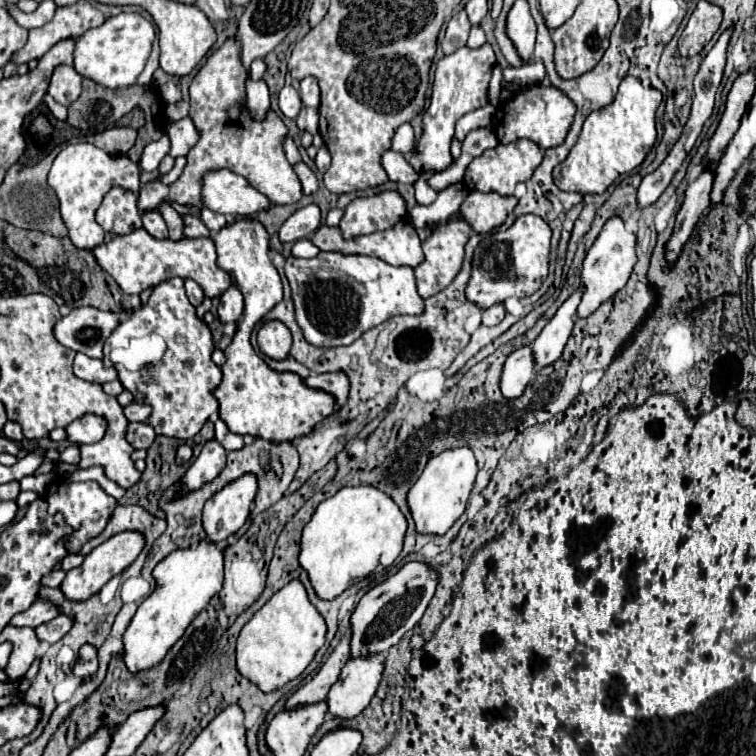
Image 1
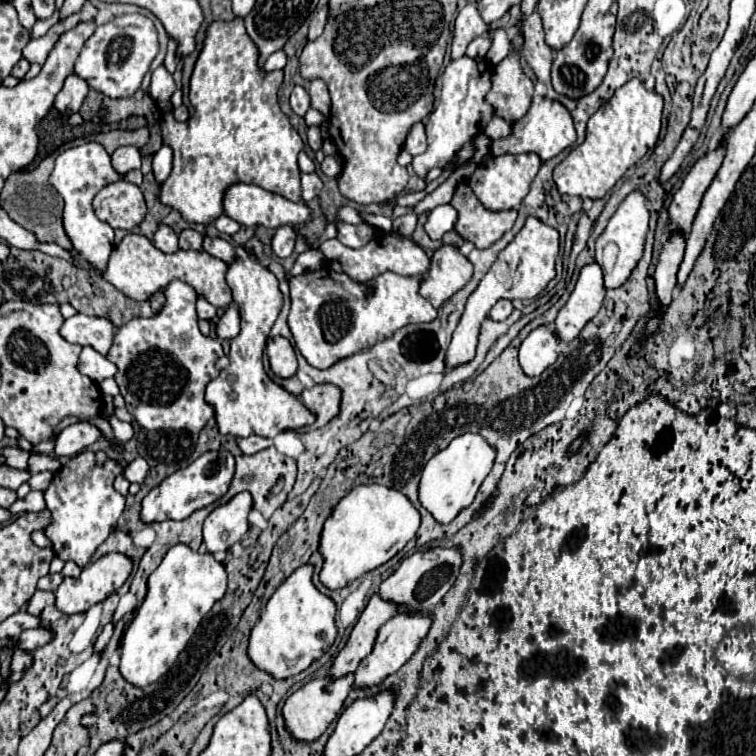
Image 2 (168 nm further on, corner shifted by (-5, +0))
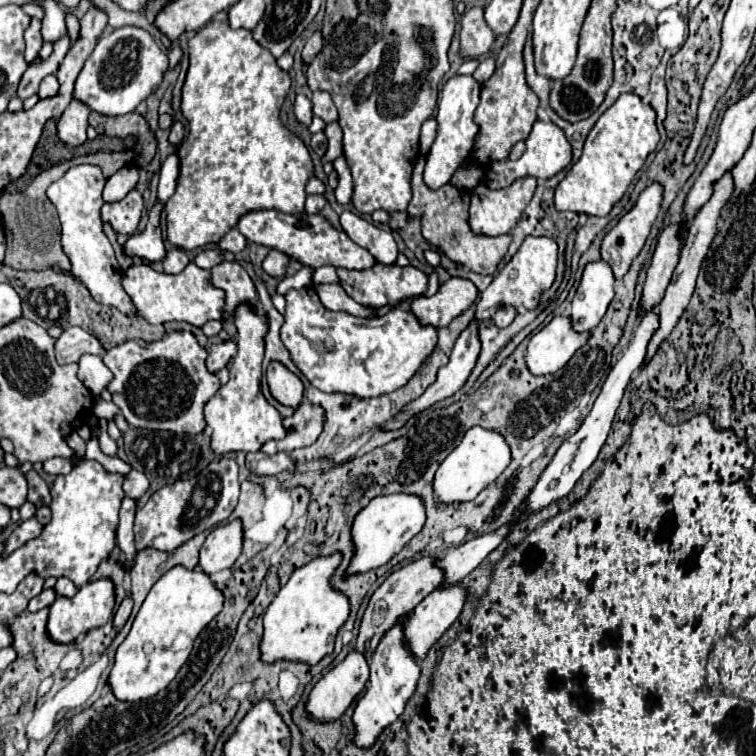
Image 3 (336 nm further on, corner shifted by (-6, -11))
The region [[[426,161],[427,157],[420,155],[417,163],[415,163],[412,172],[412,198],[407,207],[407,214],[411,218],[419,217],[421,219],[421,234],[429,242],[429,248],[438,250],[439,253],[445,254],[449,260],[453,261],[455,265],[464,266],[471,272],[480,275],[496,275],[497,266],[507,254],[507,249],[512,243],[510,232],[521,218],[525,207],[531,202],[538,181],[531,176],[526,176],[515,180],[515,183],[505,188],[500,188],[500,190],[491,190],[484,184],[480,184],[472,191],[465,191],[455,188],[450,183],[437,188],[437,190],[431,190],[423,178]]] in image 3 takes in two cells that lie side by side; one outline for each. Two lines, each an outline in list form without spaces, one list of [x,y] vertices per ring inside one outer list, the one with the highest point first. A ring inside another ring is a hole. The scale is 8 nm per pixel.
[[[420,155],[412,172],[412,198],[407,207],[411,218],[421,219],[421,234],[429,242],[429,248],[445,254],[455,265],[461,265],[480,275],[496,275],[499,262],[503,260],[512,243],[510,234],[502,236],[478,236],[469,224],[470,191],[460,190],[448,183],[437,190],[425,184],[423,174],[427,157]]]
[[[531,176],[519,178],[515,183],[500,188],[500,190],[491,190],[480,184],[474,190],[470,191],[470,210],[468,224],[473,234],[478,236],[502,236],[512,232],[517,221],[521,218],[523,210],[531,202],[538,181]]]

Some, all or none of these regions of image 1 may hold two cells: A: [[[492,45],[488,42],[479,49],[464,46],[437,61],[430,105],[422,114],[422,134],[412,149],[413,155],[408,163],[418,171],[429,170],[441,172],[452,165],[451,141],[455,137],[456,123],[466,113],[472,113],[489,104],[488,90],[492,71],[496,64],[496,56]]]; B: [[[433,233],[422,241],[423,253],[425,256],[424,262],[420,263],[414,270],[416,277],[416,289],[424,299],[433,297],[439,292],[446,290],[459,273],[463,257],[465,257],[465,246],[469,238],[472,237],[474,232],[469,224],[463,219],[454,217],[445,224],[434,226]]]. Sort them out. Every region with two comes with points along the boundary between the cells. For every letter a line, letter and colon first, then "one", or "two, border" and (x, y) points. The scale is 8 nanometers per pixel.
A: one
B: one

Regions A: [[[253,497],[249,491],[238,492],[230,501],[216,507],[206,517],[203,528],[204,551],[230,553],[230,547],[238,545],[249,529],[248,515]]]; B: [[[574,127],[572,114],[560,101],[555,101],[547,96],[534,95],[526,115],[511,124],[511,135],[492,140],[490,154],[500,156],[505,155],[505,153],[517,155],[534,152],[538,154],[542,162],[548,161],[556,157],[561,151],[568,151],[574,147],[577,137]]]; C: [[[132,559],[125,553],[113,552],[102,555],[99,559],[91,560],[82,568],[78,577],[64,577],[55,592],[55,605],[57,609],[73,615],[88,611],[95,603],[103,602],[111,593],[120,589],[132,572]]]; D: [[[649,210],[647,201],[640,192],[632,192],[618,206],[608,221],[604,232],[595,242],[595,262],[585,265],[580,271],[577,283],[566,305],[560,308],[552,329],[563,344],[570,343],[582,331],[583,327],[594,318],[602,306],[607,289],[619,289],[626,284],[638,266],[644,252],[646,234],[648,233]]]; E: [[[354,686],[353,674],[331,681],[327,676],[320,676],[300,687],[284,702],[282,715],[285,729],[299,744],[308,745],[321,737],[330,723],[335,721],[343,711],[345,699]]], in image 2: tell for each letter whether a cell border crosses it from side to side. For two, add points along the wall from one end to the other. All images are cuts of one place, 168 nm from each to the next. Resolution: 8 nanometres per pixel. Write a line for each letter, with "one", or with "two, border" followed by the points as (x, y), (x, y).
A: one
B: one
C: one
D: two, border (595, 261), (601, 268), (602, 283), (605, 289)
E: one

